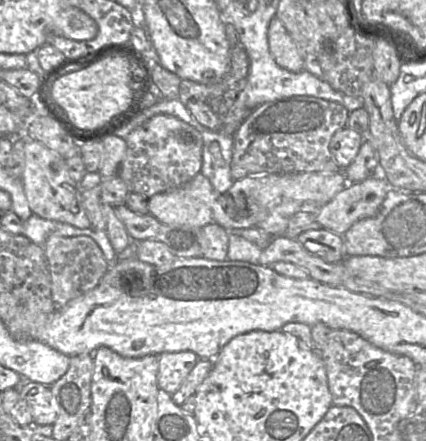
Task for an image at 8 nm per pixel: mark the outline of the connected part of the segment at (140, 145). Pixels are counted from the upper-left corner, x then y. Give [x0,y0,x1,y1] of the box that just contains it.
[117,114,203,198]

